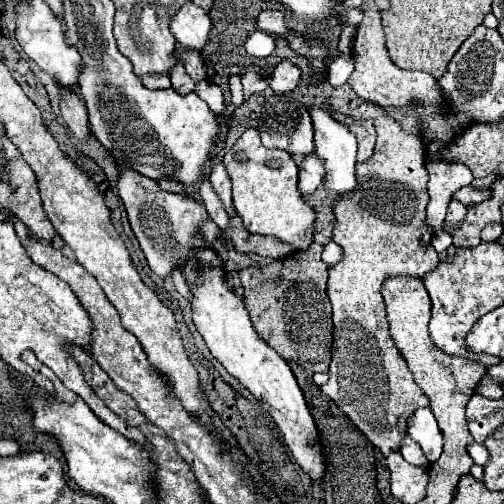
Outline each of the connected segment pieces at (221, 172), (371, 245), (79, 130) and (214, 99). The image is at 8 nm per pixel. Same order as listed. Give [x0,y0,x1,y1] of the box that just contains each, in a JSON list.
[[210,161,232,213],[322,113,440,455],[60,89,90,141],[194,79,234,123]]

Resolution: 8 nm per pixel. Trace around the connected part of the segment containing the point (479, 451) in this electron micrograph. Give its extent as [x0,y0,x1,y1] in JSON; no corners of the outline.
[466,443,488,465]

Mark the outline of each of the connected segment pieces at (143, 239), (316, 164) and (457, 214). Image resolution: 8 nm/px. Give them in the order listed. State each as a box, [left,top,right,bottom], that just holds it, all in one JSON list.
[[118,169,208,277],[298,153,326,197],[446,199,466,231]]

